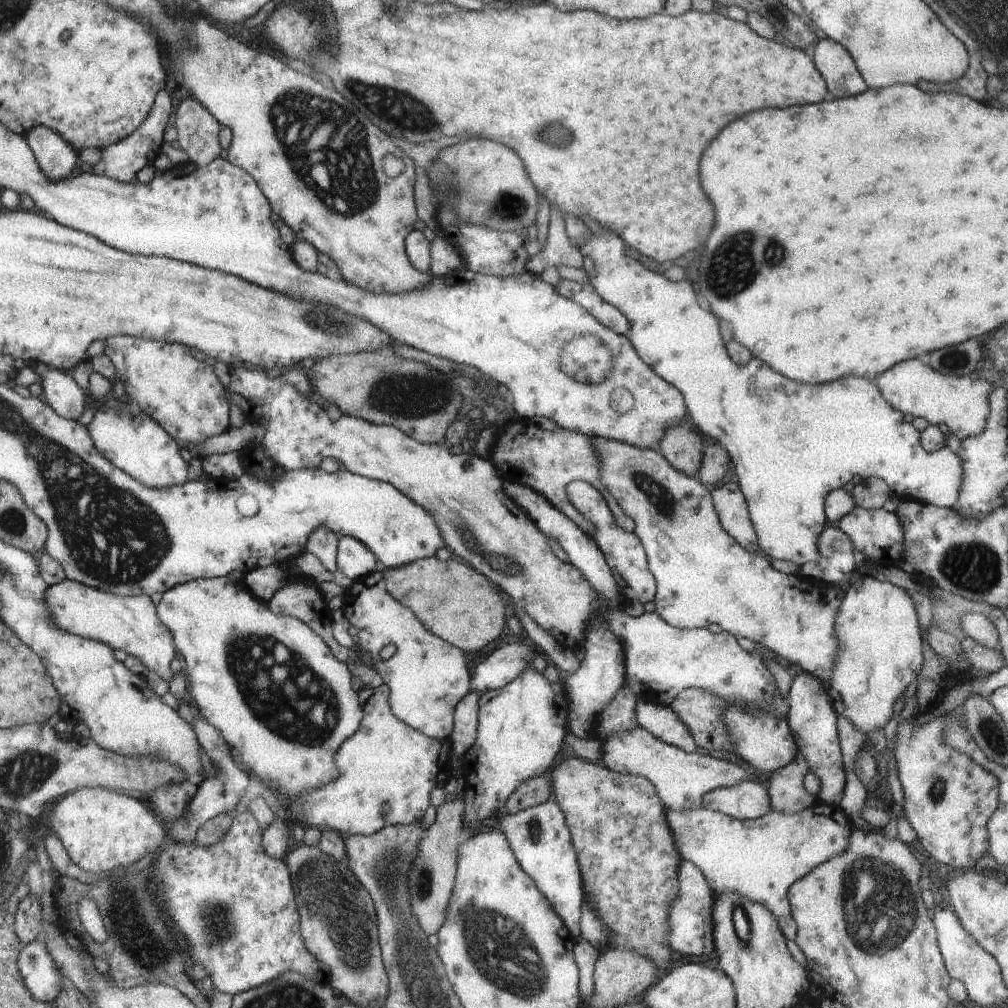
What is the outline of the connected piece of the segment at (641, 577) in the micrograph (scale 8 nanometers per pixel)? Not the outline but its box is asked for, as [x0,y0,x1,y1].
[566,481,656,605]

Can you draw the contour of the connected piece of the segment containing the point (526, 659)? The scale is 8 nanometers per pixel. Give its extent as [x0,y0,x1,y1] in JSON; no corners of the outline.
[470,642,539,694]

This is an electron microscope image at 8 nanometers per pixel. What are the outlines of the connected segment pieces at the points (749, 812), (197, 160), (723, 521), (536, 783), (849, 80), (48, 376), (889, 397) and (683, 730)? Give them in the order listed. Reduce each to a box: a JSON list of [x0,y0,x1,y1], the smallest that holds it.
[[701,779,771,820],[174,96,224,167],[710,483,760,553],[504,774,553,815],[812,39,868,99],[30,361,87,421],[872,358,993,440],[635,698,696,753]]

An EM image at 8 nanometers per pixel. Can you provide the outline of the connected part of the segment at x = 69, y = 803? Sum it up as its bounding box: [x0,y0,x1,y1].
[49,787,168,874]

